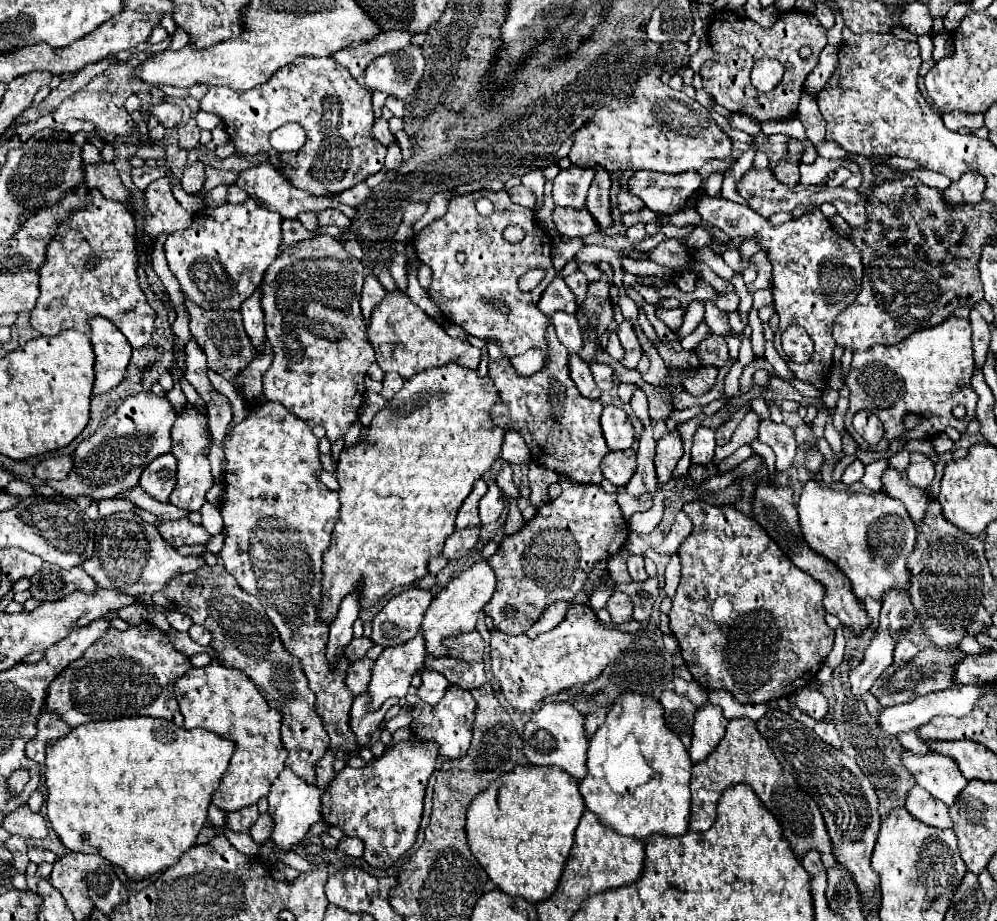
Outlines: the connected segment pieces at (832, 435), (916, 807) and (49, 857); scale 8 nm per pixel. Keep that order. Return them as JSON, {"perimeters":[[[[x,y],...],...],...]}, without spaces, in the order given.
{"perimeters":[[[[829,415],[828,421],[825,426],[824,430],[824,437],[828,441],[831,449],[836,455],[840,455],[840,457],[843,457],[843,451],[842,451],[842,441],[840,433],[835,429],[833,425],[833,415]]],[[[917,784],[909,790],[905,808],[913,818],[921,820],[923,824],[929,824],[935,828],[951,828],[953,826],[947,806],[943,802],[937,802],[937,798],[933,798],[927,790],[921,790],[921,786],[917,786]]],[[[29,848],[29,860],[35,862],[35,864],[41,864],[41,862],[55,862],[55,854],[51,850],[43,850],[43,848]]]]}

